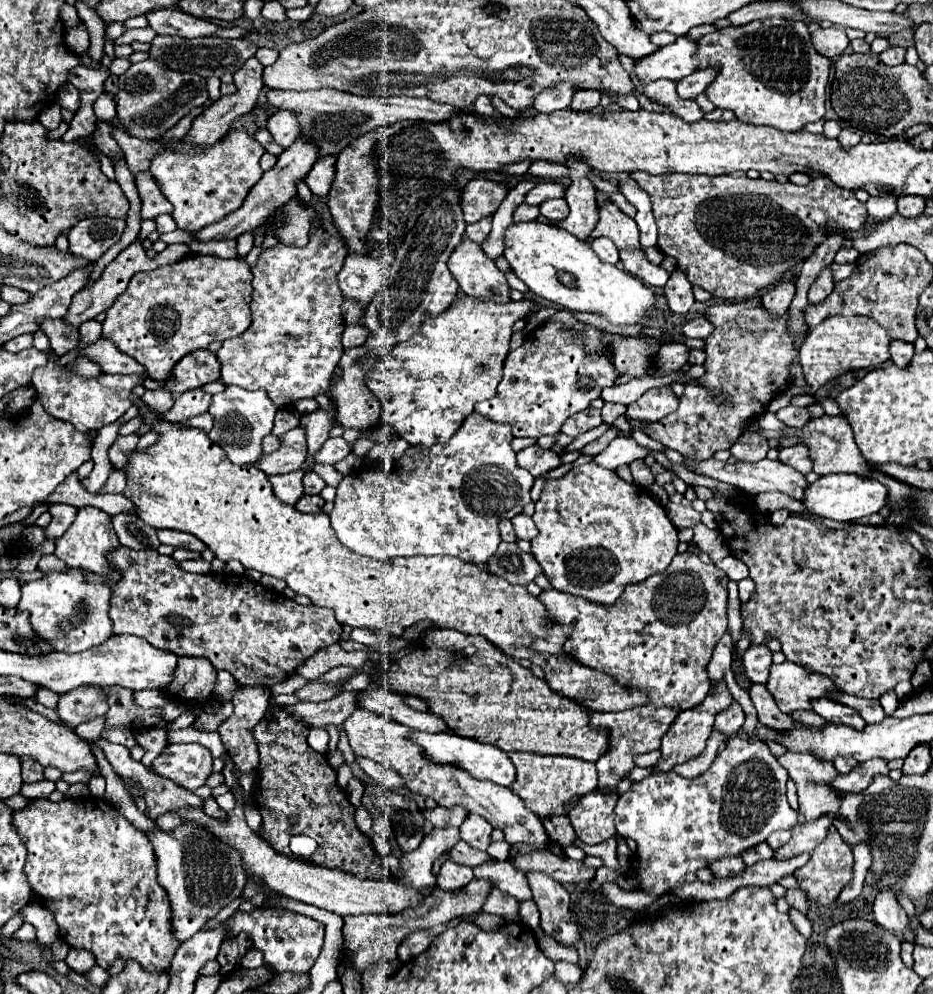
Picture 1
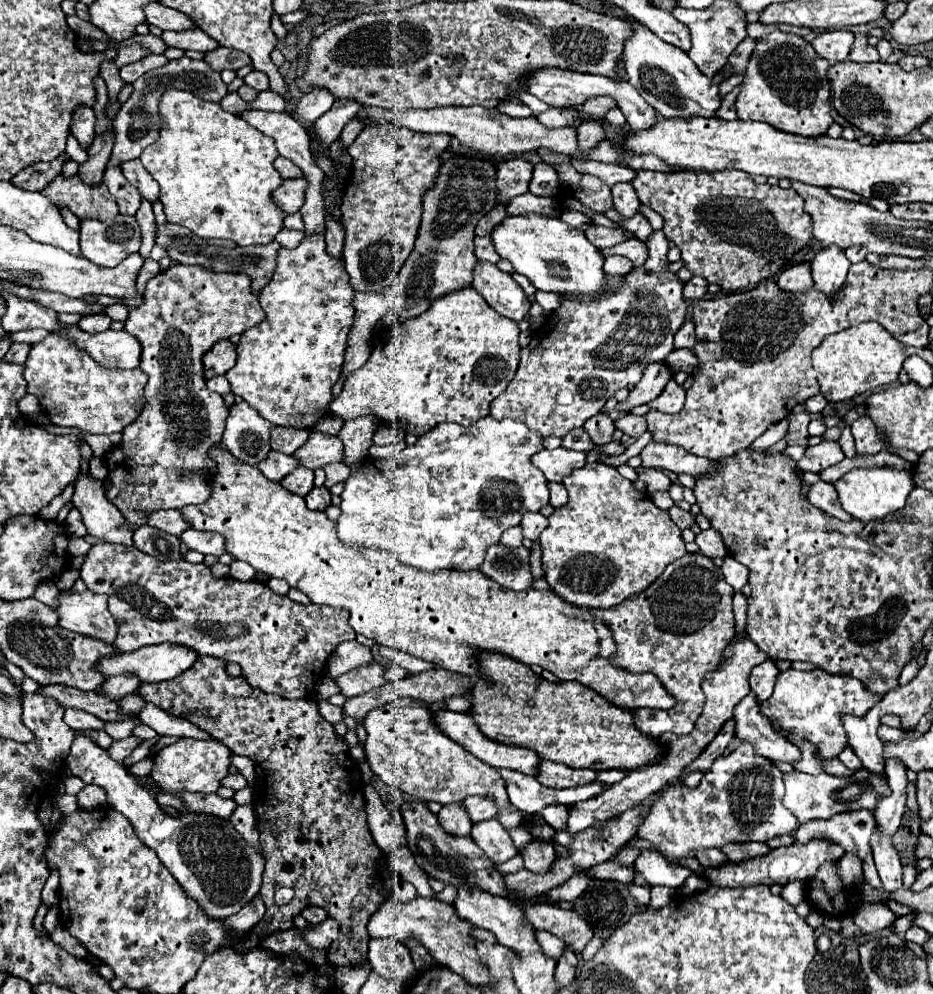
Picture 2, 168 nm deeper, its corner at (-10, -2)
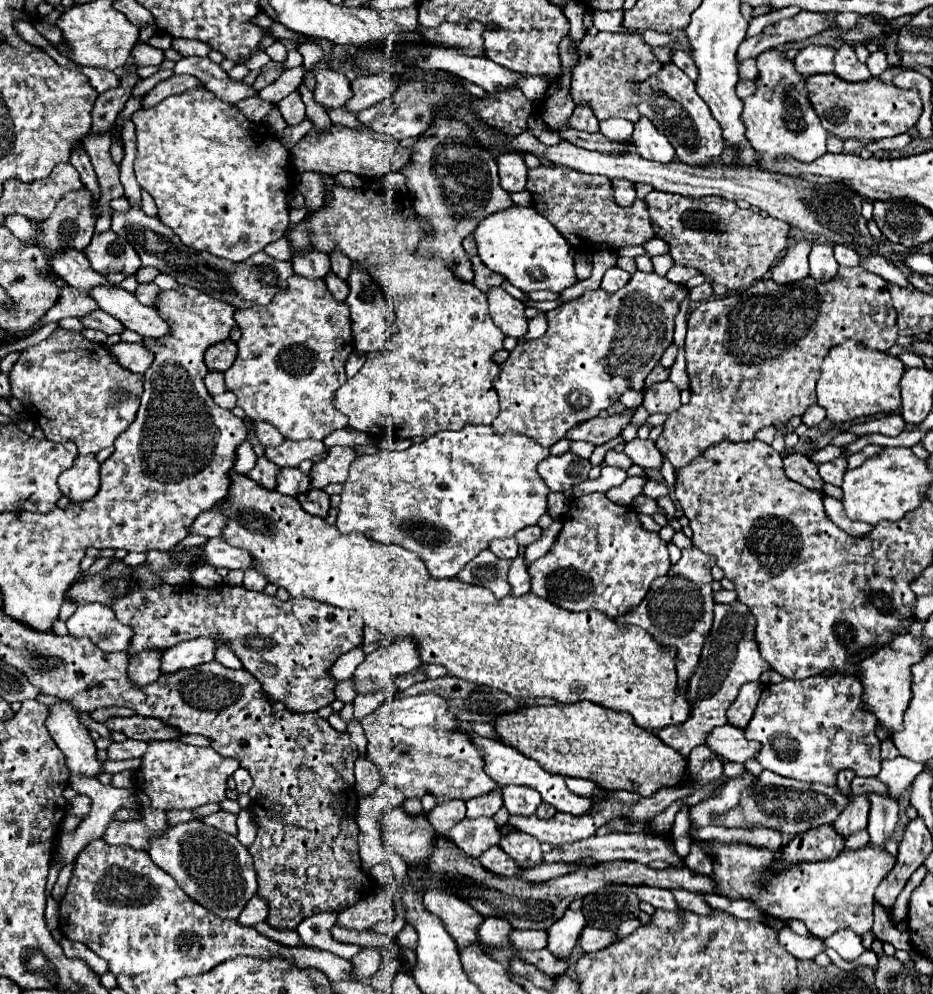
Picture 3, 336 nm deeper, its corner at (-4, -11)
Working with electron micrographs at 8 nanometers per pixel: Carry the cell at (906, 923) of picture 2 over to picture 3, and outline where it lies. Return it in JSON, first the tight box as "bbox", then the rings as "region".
{"bbox":[824,930,866,962],"region":[[[838,930],[830,938],[826,938],[824,944],[828,948],[834,948],[848,962],[856,960],[858,956],[862,956],[866,952],[866,948],[862,946],[862,938],[852,930]]]}

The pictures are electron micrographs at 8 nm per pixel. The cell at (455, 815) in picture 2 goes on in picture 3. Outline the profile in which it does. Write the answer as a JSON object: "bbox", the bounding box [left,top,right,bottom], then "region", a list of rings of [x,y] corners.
{"bbox":[428,800,466,834],"region":[[[452,800],[446,804],[438,804],[432,812],[428,812],[428,822],[436,828],[438,834],[448,832],[452,824],[458,824],[466,816],[466,804],[462,800]]]}

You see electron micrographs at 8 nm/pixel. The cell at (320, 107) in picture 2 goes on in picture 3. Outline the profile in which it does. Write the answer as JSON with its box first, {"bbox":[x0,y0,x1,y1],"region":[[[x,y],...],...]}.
{"bbox":[314,70,352,112],"region":[[[318,70],[316,72],[314,100],[326,112],[344,106],[344,102],[350,96],[352,96],[350,82],[348,82],[348,78],[342,72],[332,72],[332,70]]]}

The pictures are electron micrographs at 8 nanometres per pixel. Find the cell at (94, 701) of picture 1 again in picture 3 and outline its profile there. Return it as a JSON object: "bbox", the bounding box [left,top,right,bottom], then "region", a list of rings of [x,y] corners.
{"bbox":[128,650,160,688],"region":[[[144,650],[138,656],[130,658],[128,664],[128,680],[138,688],[144,688],[144,684],[152,684],[160,676],[160,654],[154,650]]]}

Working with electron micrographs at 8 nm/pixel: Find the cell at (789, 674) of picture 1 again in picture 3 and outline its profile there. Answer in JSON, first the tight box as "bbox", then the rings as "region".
{"bbox":[746,674,880,786],"region":[[[832,674],[832,676],[812,676],[804,680],[782,680],[780,684],[770,684],[762,690],[760,702],[754,710],[752,720],[746,726],[746,738],[762,744],[756,760],[780,776],[802,780],[802,782],[820,782],[836,786],[836,774],[844,768],[856,772],[856,776],[876,776],[880,772],[880,740],[874,734],[876,716],[864,708],[862,684],[856,676]]]}

